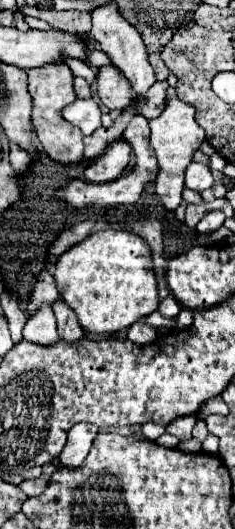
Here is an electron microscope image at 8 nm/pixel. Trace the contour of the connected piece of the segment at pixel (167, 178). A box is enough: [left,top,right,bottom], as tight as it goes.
[149,96,205,212]

